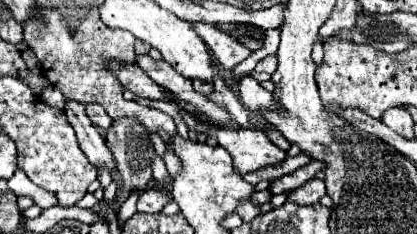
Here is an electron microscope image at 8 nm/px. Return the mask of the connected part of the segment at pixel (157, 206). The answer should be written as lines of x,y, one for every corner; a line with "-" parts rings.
149,187
147,191
143,191
139,195
139,201
137,201
137,213
159,213
163,209
163,205
167,205
171,199
169,199
169,193
167,189
161,189
161,187

